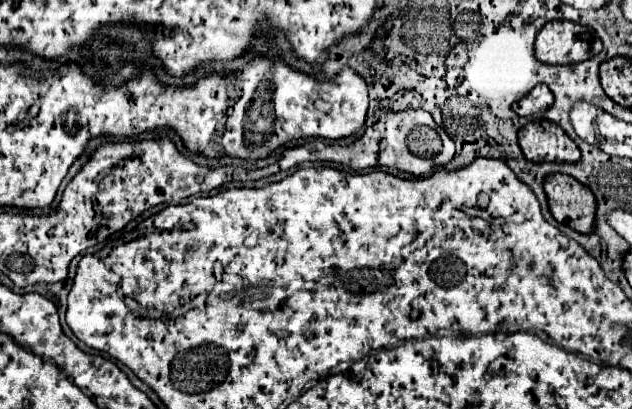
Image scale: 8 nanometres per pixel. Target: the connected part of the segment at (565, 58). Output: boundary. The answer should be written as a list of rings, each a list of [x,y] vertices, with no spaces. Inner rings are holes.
[[[547,22],[535,40],[535,56],[543,64],[577,64],[603,50],[599,36],[575,22]]]

